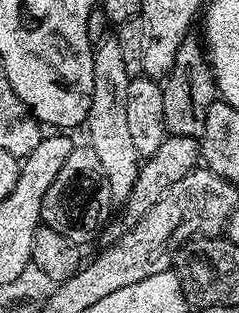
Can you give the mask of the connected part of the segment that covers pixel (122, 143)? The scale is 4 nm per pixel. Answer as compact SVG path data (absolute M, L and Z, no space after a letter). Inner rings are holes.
M107 37L93 48L94 60L92 101L86 114L84 130L90 134L88 145L96 153L100 165L104 169L104 177L108 177L110 197L115 204L126 202L128 193L132 193L132 185L136 185L140 156L136 145L132 145L132 136L128 130L128 105L126 94L132 76L124 69L124 52L120 50L117 37Z

